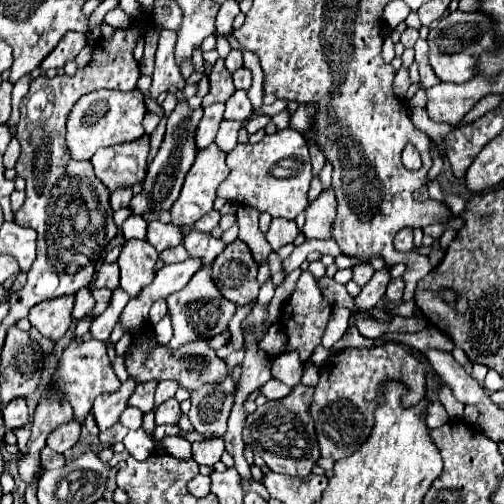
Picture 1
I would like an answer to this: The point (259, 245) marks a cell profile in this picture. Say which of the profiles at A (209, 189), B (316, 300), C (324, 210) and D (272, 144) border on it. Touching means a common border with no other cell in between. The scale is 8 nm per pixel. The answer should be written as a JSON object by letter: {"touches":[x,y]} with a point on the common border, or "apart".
{"A":"apart","B":"apart","C":"apart","D":{"touches":[250,205]}}

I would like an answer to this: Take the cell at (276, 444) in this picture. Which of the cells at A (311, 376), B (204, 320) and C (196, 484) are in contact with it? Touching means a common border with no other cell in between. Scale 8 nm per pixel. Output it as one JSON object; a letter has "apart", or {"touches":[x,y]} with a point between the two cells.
{"A":{"touches":[306,385]},"B":"apart","C":"apart"}

